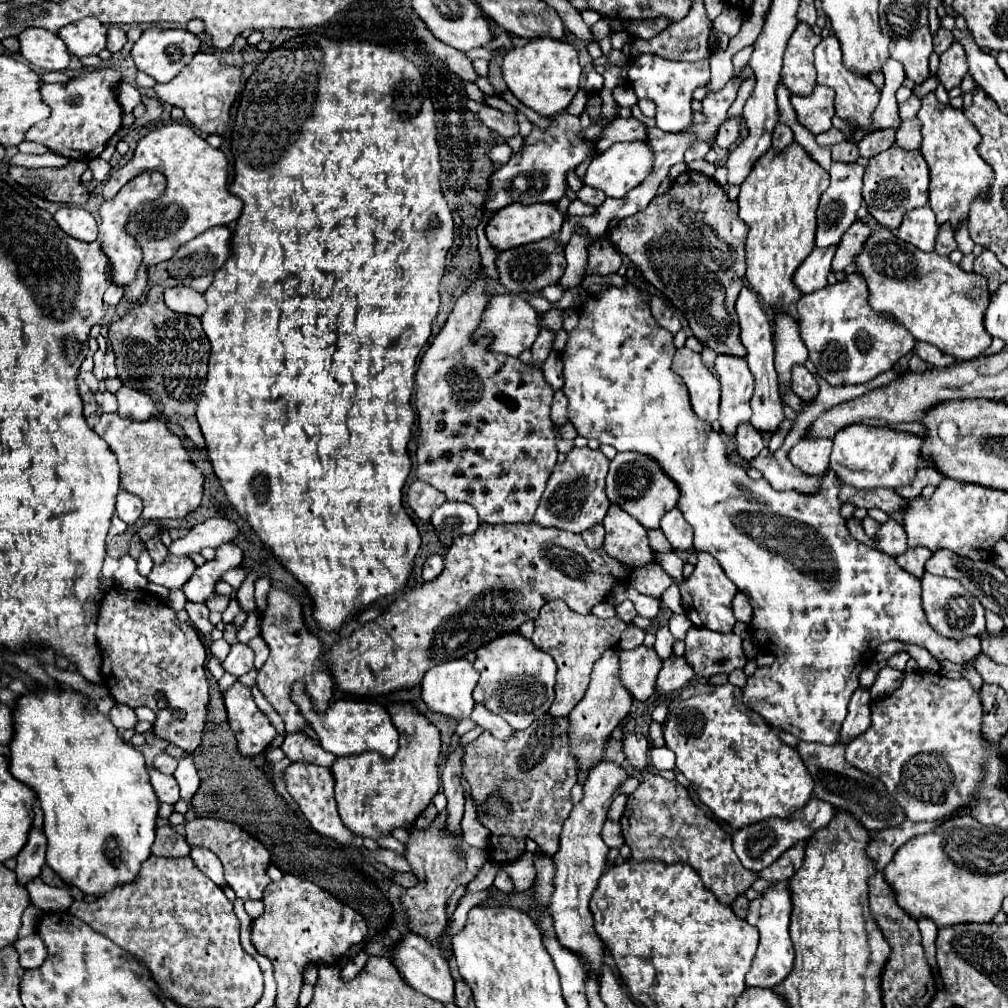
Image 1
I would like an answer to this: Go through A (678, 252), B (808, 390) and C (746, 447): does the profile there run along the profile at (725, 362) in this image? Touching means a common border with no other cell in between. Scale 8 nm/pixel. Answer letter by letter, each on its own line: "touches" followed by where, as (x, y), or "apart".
A: touches (732, 354)
B: apart
C: touches (738, 425)

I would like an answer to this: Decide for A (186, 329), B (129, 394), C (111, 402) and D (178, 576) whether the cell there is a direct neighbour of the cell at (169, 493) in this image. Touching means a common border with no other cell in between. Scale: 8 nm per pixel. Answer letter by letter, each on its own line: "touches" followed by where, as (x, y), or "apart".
A: touches (162, 419)
B: touches (134, 420)
C: touches (108, 412)
D: apart

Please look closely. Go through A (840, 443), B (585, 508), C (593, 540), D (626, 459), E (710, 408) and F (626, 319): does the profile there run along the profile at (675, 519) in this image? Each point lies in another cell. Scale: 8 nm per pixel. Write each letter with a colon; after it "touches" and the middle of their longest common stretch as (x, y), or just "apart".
A: apart
B: apart
C: apart
D: touches (664, 513)
E: apart
F: touches (688, 524)

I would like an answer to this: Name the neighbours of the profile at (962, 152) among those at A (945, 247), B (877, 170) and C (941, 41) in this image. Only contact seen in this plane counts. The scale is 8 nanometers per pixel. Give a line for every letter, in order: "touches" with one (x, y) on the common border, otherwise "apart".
A: touches (948, 222)
B: touches (928, 172)
C: apart

